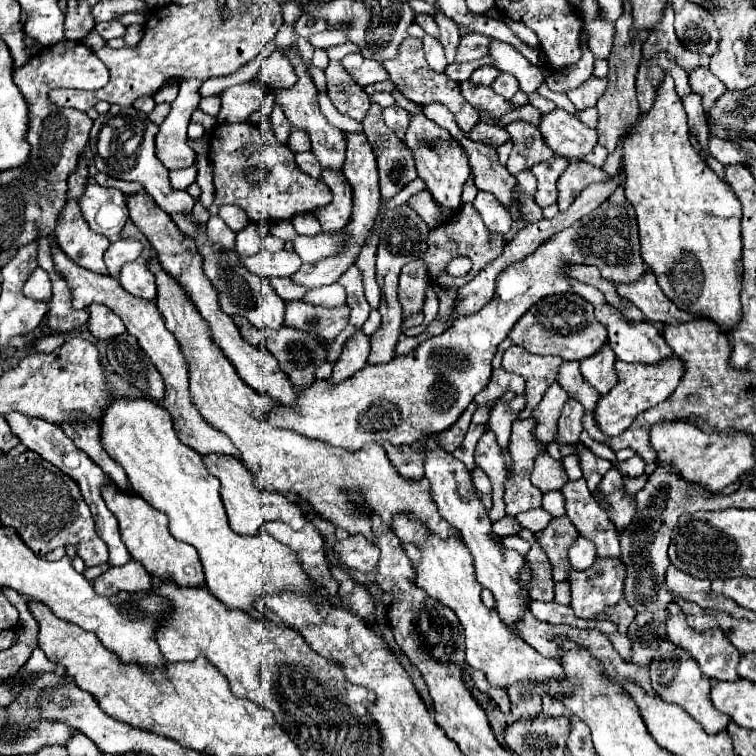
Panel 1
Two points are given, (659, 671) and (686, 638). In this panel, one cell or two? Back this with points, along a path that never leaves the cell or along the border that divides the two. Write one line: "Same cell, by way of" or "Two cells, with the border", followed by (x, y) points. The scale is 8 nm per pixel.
Two cells, with the border (668, 639), (673, 644), (679, 645), (679, 648), (684, 648), (691, 655), (691, 658), (699, 664), (700, 671), (712, 679), (712, 681)

